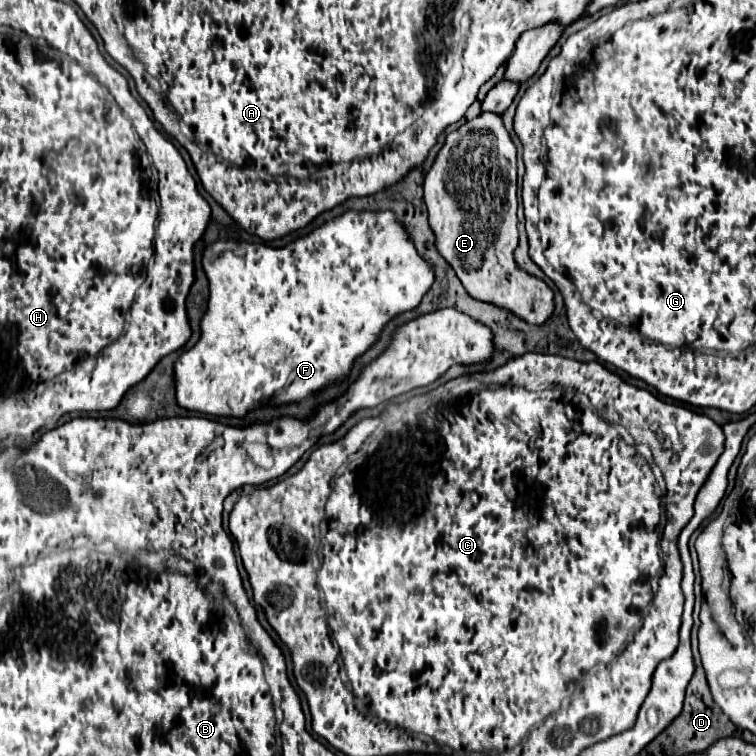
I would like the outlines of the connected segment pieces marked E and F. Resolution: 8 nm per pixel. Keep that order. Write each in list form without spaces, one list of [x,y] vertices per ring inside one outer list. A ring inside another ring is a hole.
[[[484,112],[478,118],[466,122],[456,132],[450,132],[440,148],[432,168],[424,178],[424,204],[428,208],[430,226],[436,234],[436,248],[450,262],[466,292],[482,302],[500,306],[532,326],[542,326],[554,312],[554,292],[550,286],[522,270],[514,260],[518,246],[516,230],[516,146],[504,128],[502,116]]]
[[[346,210],[344,214],[320,224],[310,234],[296,238],[284,248],[270,248],[264,244],[250,244],[250,242],[214,242],[206,246],[202,252],[202,268],[208,278],[210,294],[208,294],[206,312],[200,320],[200,330],[202,330],[200,340],[190,350],[180,354],[178,360],[174,362],[176,402],[178,406],[192,410],[192,412],[202,412],[210,416],[236,416],[236,418],[244,418],[254,406],[266,404],[266,402],[276,402],[276,406],[302,404],[306,398],[314,396],[326,386],[344,382],[352,372],[354,360],[362,356],[380,338],[382,328],[398,314],[406,310],[414,310],[422,302],[422,296],[434,284],[434,266],[418,256],[414,242],[408,236],[406,226],[398,222],[392,210],[376,210],[376,212]]]

